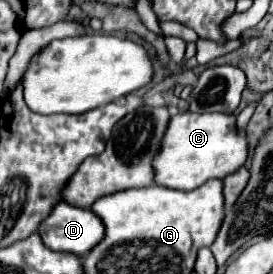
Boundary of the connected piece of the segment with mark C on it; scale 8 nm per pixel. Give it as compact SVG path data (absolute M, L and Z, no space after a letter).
M183 112L169 118L169 130L153 160L155 184L175 190L195 190L211 178L225 178L247 158L247 136L235 126L233 114Z

